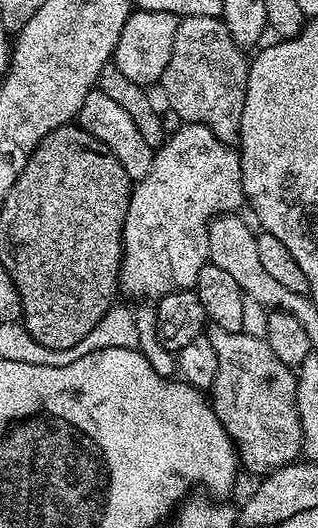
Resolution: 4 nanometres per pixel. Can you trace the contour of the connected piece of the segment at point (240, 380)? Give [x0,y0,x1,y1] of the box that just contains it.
[208,326,302,476]

